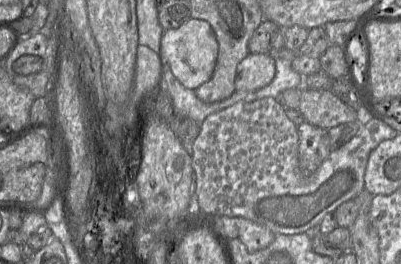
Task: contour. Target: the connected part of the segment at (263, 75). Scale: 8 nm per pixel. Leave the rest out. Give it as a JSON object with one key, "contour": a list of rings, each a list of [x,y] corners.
{"contour":[[[249,53],[237,66],[235,87],[255,91],[267,86],[276,73],[275,59],[265,53]]]}

